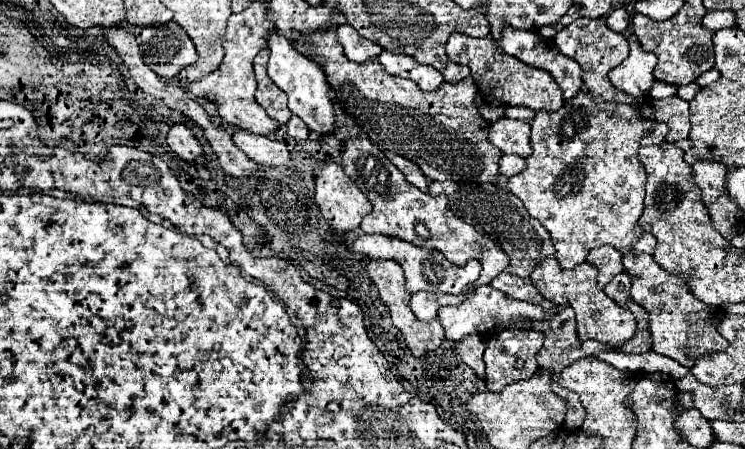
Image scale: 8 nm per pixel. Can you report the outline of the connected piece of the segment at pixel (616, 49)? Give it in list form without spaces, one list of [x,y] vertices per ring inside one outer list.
[[[576,19],[574,23],[570,23],[568,27],[564,27],[556,37],[554,37],[558,49],[562,55],[576,59],[582,69],[584,69],[584,85],[590,93],[592,99],[600,101],[612,101],[612,103],[626,103],[630,107],[634,107],[638,113],[642,111],[642,105],[638,99],[630,99],[624,93],[620,93],[618,89],[612,87],[610,79],[608,79],[608,71],[614,69],[616,65],[620,65],[626,57],[628,57],[628,41],[624,39],[622,33],[614,33],[606,27],[604,19]]]

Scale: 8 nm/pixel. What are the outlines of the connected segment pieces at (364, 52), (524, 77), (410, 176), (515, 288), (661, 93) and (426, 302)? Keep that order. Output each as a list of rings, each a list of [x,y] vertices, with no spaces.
[[[342,25],[336,29],[340,43],[344,45],[344,53],[350,57],[350,61],[358,61],[364,63],[370,57],[378,57],[382,53],[382,47],[378,47],[378,43],[372,43],[364,37],[358,35],[358,31],[354,31],[350,25]]]
[[[450,35],[446,53],[454,63],[468,65],[472,71],[472,79],[480,91],[486,95],[494,95],[504,105],[528,107],[532,111],[558,111],[564,105],[558,83],[554,83],[552,75],[544,69],[534,69],[520,59],[504,53],[498,43],[492,39],[474,39],[468,35]]]
[[[388,153],[388,159],[404,173],[404,177],[414,185],[418,187],[420,191],[428,191],[428,179],[422,175],[422,171],[418,169],[416,163],[412,163],[410,159],[404,159],[400,155],[394,155],[394,153]]]
[[[500,273],[490,285],[494,289],[502,291],[510,299],[518,299],[518,301],[525,301],[532,303],[532,305],[543,306],[544,309],[547,308],[547,302],[551,302],[544,299],[528,279],[518,279],[510,273]]]
[[[654,83],[650,87],[650,97],[652,99],[664,99],[676,95],[676,87],[670,87],[670,83]]]
[[[464,291],[462,295],[438,295],[438,293],[416,293],[410,297],[410,309],[412,313],[420,319],[420,321],[432,321],[438,313],[438,307],[440,305],[458,305],[464,297],[468,297],[472,291]]]

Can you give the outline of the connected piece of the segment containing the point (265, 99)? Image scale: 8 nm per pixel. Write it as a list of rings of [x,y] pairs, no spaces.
[[[262,49],[254,59],[254,73],[256,73],[256,81],[258,81],[256,101],[272,119],[276,119],[284,125],[292,117],[292,113],[286,107],[286,95],[282,95],[282,91],[278,87],[274,87],[272,79],[266,73],[268,55],[270,55],[270,51]]]

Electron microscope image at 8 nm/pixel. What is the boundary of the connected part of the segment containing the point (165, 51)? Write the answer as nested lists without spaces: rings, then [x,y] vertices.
[[[174,21],[160,27],[144,27],[138,35],[138,43],[144,63],[164,79],[178,75],[198,59],[194,43],[190,43],[190,37]]]

